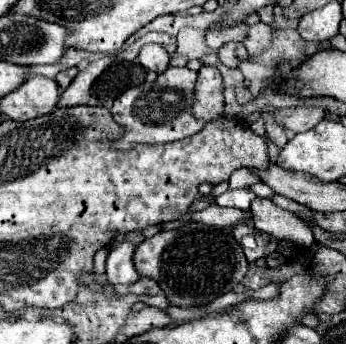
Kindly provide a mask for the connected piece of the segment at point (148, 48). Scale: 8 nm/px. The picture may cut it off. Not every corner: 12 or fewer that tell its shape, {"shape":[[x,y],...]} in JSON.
{"shape":[[143,45],[139,63],[155,73],[169,67],[163,45]]}

